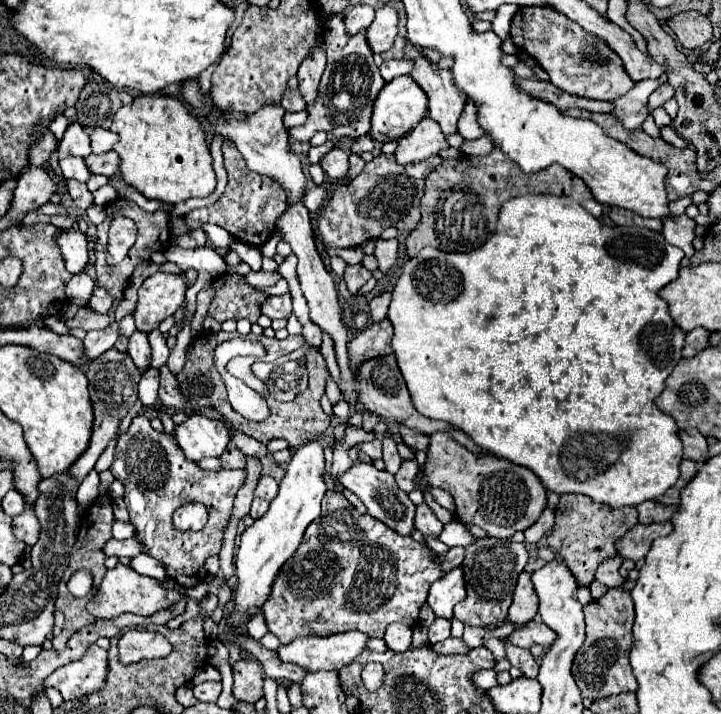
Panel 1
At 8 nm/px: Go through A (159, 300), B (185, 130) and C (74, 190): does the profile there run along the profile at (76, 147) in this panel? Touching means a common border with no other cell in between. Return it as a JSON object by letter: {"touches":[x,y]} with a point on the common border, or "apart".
{"A":"apart","B":"apart","C":"apart"}

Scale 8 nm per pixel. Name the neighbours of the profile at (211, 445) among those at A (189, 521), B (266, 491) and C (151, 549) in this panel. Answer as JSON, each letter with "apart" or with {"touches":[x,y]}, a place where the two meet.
{"A":"apart","B":"apart","C":{"touches":[182,450]}}

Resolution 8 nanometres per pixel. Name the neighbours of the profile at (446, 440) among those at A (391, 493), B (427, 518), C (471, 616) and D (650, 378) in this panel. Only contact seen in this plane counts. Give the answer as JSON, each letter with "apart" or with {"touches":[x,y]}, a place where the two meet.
{"A":"apart","B":"apart","C":{"touches":[498,537]},"D":{"touches":[522,466]}}

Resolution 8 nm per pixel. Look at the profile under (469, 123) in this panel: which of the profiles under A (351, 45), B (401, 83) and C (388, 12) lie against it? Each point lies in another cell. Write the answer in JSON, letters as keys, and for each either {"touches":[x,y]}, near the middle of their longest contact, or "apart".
{"A":"apart","B":"apart","C":"apart"}

